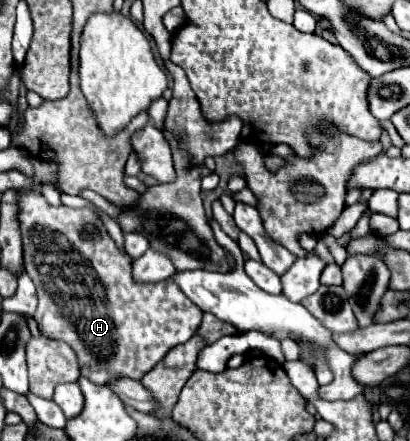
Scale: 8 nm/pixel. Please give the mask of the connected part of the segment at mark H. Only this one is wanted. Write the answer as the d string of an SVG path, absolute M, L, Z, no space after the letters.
M33 188L19 192L17 206L23 240L23 266L37 286L39 296L39 306L33 318L37 320L43 336L63 340L75 350L81 374L93 384L107 386L111 378L119 376L139 380L159 360L163 360L171 348L185 344L197 332L203 312L187 296L183 296L181 288L171 278L156 283L135 282L131 256L111 240L103 220L91 208L51 206L43 194Z

